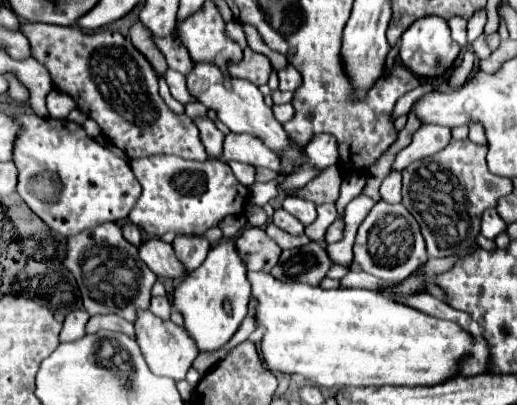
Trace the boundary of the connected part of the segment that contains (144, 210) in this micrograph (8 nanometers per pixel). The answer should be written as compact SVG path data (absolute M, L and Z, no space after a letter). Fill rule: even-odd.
M151 156L129 160L129 164L143 188L129 220L151 236L163 236L165 232L203 234L217 226L225 216L243 212L243 186L225 162L193 162L179 156Z

